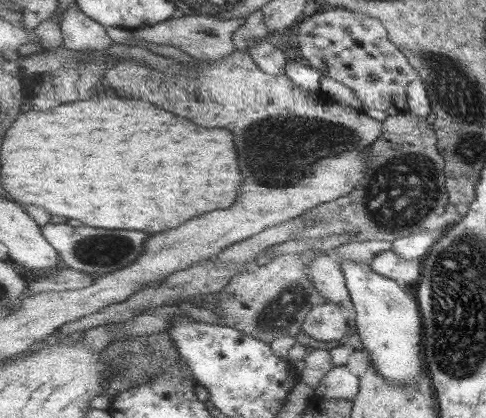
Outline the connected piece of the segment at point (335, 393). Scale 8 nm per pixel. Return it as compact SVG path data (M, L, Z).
M334 366L332 371L320 381L320 385L314 389L315 395L322 399L348 399L357 398L360 391L360 378L354 375L346 366Z

